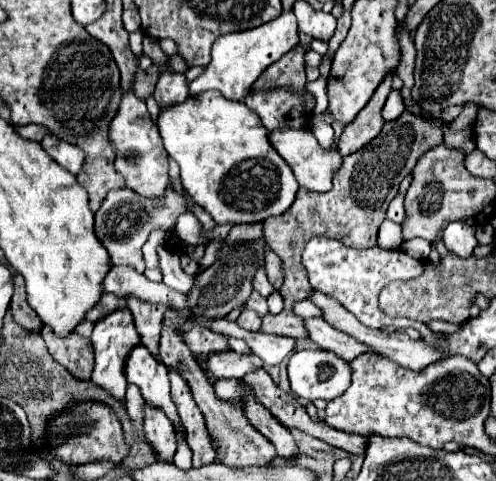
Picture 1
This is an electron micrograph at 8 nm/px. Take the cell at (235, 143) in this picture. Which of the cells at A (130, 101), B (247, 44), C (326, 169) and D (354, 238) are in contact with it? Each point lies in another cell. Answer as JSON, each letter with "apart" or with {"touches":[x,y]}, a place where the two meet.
{"A":{"touches":[162,140]},"B":{"touches":[219,92]},"C":{"touches":[283,160]},"D":{"touches":[286,210]}}

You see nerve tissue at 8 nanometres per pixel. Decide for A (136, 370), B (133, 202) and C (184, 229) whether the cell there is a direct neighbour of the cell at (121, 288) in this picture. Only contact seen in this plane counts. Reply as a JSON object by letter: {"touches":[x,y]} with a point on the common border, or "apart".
{"A":"apart","B":{"touches":[129,266]},"C":"apart"}

